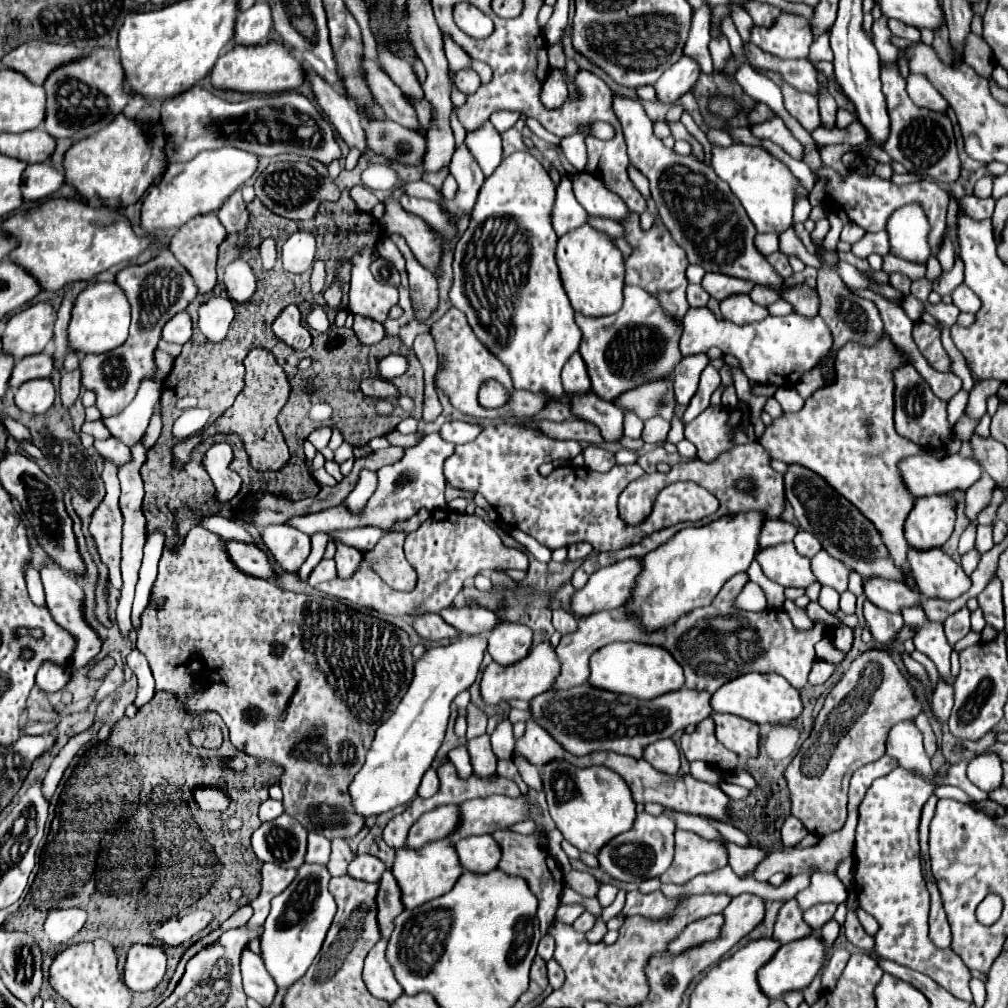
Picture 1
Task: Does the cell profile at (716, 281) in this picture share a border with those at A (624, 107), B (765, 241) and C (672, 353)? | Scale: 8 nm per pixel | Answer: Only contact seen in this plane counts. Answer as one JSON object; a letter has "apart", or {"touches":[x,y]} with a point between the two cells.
{"A":{"touches":[732,276]},"B":"apart","C":"apart"}

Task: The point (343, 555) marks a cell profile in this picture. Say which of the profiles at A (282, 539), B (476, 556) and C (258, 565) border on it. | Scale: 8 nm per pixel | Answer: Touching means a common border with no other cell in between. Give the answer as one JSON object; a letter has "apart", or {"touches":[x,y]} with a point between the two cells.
{"A":"apart","B":{"touches":[353,573]},"C":"apart"}

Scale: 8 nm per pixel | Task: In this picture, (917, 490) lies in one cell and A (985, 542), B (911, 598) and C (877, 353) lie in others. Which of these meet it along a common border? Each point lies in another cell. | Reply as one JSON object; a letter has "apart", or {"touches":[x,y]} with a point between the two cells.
{"A":"apart","B":"apart","C":{"touches":[901,475]}}

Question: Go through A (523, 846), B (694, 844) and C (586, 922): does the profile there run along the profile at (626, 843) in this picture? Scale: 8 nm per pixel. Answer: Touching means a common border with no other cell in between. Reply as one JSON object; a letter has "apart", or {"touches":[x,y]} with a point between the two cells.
{"A":"apart","B":{"touches":[673,853]},"C":"apart"}

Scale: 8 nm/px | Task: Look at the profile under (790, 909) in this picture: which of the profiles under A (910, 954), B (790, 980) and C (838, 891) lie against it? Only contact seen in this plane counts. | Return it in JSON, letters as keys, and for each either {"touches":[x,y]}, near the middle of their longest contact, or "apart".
{"A":"apart","B":{"touches":[796,940]},"C":{"touches":[798,904]}}

